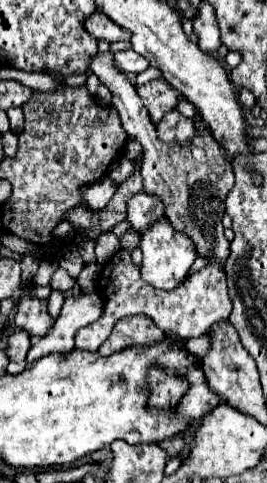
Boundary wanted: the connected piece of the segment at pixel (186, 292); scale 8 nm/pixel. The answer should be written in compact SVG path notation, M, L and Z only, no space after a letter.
M121 249L117 251L111 261L103 267L101 279L99 279L99 289L101 295L105 297L105 309L99 321L95 321L89 329L91 333L85 333L85 327L77 331L75 335L75 347L85 349L85 351L97 351L99 345L111 335L115 323L123 317L129 315L149 315L155 325L165 331L179 335L183 339L195 339L201 335L207 335L213 325L219 321L227 321L231 315L231 299L227 293L227 281L225 281L225 271L219 263L207 265L199 269L197 273L191 273L185 283L175 287L173 291L157 289L151 287L147 281L141 279L141 267L131 261L131 251Z

